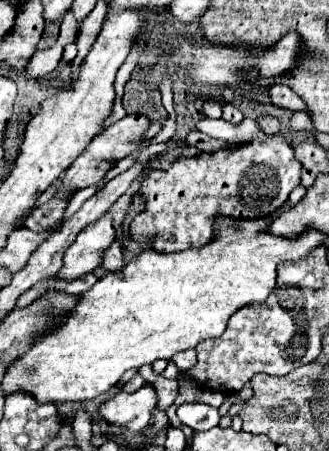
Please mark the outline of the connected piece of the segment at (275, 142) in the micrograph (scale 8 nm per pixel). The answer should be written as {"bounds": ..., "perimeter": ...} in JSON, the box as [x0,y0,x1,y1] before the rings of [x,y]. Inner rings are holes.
{"bounds":[131,134,301,252],"perimeter":[[[287,134],[269,136],[263,142],[253,140],[239,148],[223,148],[217,152],[201,152],[193,158],[177,158],[167,170],[155,170],[141,182],[139,194],[145,198],[145,210],[131,222],[131,240],[151,246],[157,252],[183,252],[187,248],[201,248],[215,238],[205,236],[205,226],[211,226],[217,216],[229,216],[235,220],[267,218],[287,202],[289,192],[299,184],[299,180],[301,164],[293,156],[291,136]]]}

